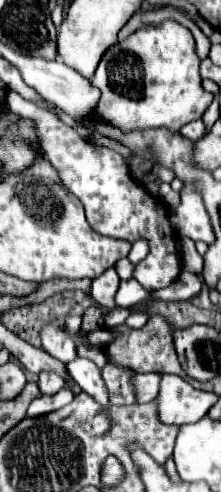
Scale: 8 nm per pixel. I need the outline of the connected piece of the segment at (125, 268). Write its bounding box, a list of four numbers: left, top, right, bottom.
[115,258,135,280]

